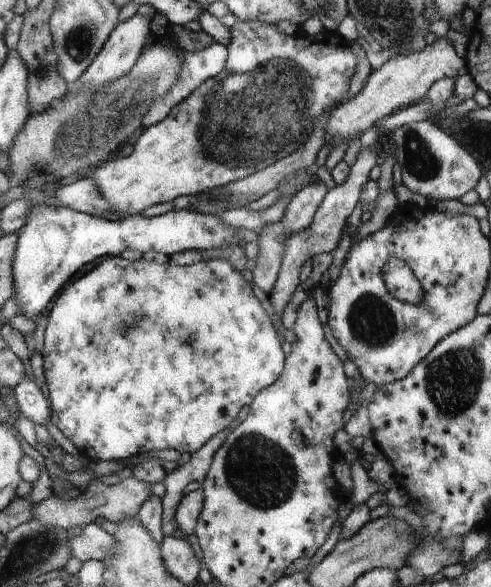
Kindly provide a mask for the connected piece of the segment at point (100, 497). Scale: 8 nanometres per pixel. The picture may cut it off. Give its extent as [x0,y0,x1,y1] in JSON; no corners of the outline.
[33,477,152,531]

